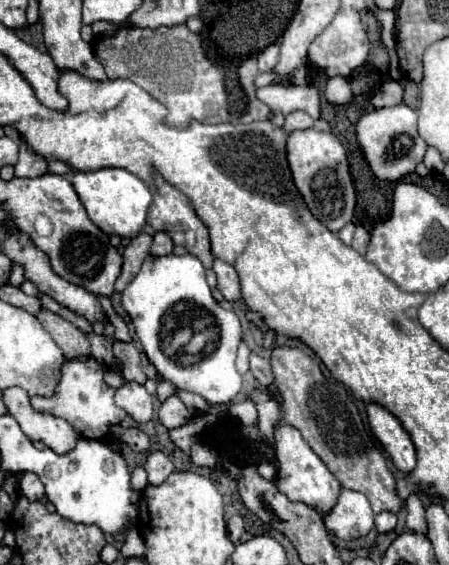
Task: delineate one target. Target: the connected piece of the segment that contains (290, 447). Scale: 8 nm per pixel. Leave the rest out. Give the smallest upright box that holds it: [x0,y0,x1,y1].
[275,422,341,512]

